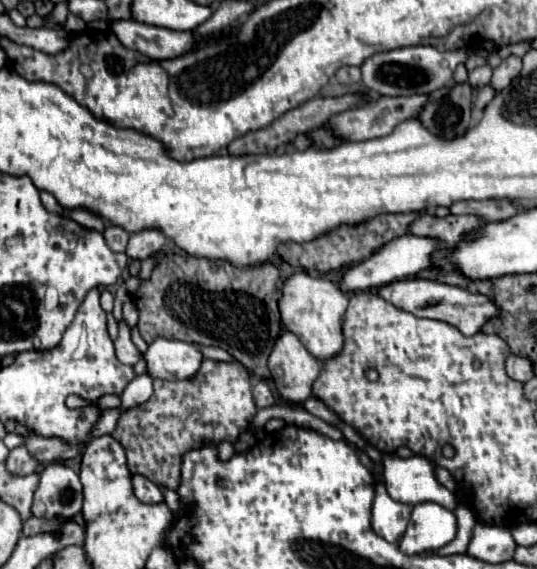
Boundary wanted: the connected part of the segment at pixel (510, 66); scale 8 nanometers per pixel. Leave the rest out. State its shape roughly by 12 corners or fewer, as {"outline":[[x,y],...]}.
{"outline":[[517,56],[503,60],[491,76],[491,86],[501,92],[519,74]]}

